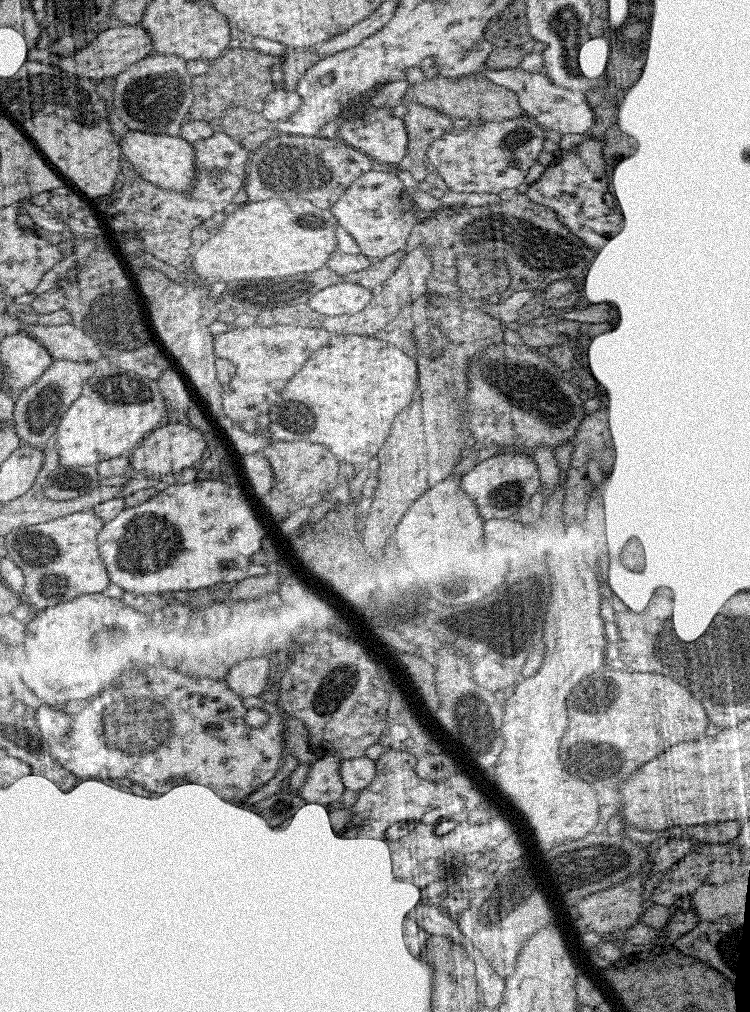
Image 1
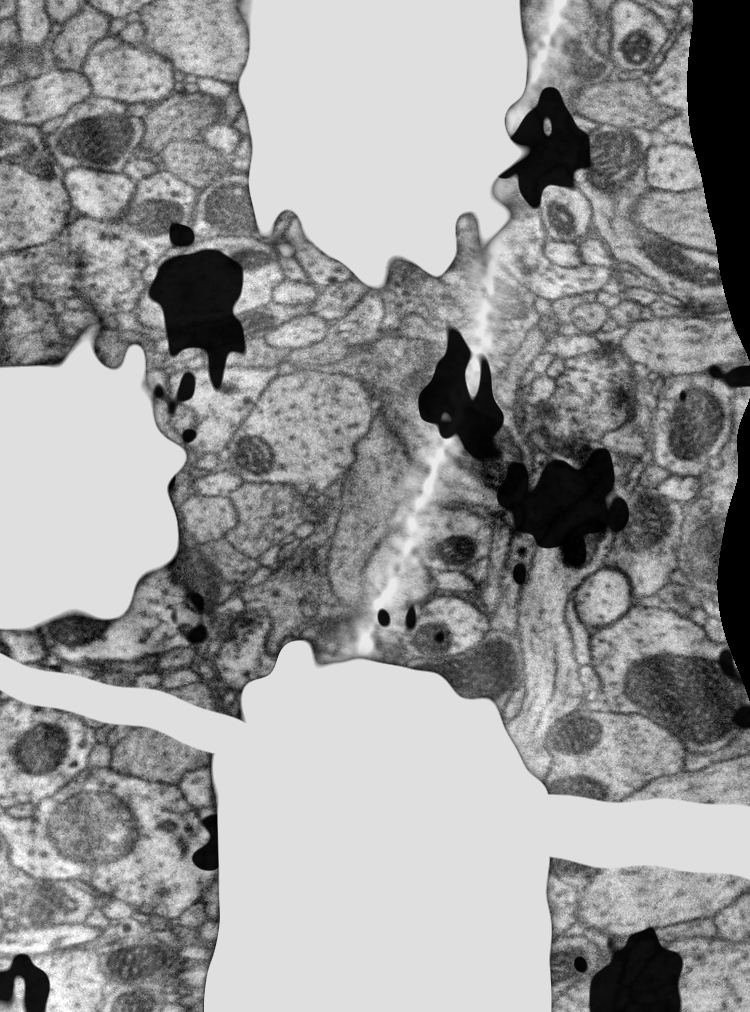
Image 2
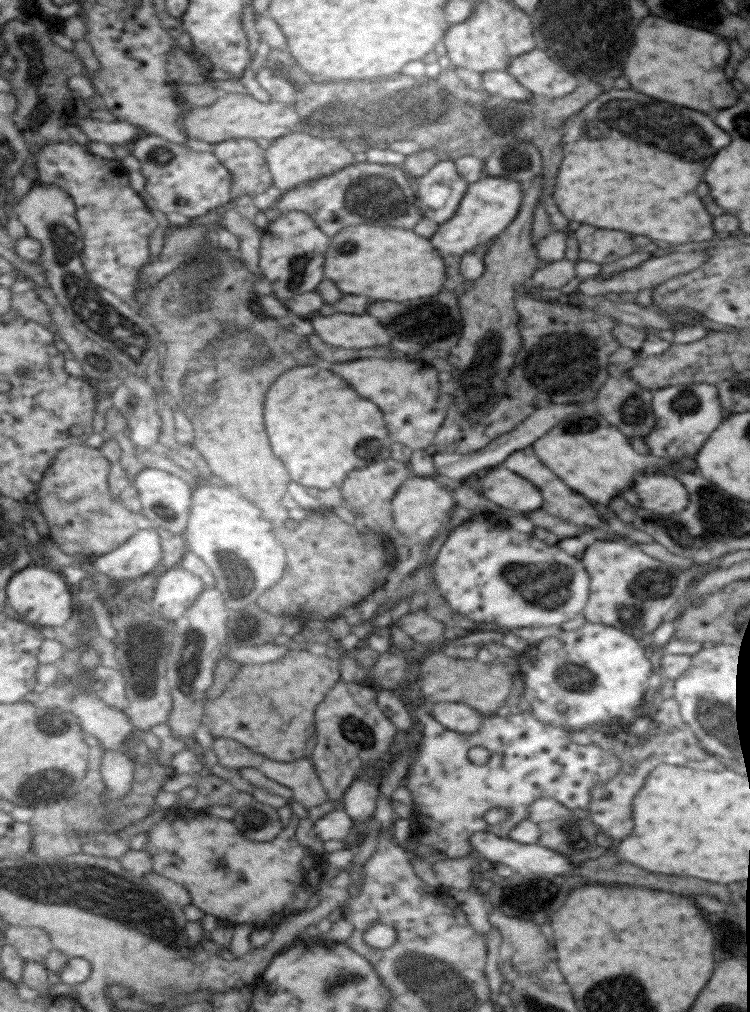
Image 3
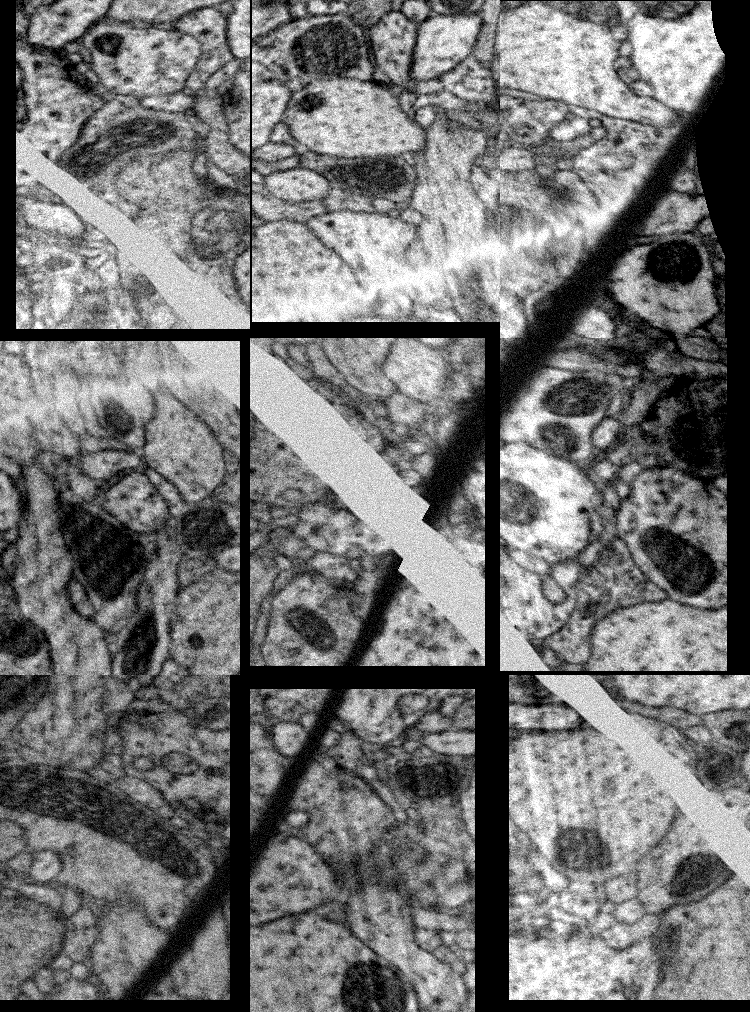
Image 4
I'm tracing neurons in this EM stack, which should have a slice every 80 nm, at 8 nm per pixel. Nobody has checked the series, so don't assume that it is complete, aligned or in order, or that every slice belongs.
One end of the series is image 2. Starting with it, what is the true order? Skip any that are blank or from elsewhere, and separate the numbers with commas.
2, 1, 4, 3

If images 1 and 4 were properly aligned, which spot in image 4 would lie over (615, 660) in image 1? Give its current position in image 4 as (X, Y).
(3, 602)

